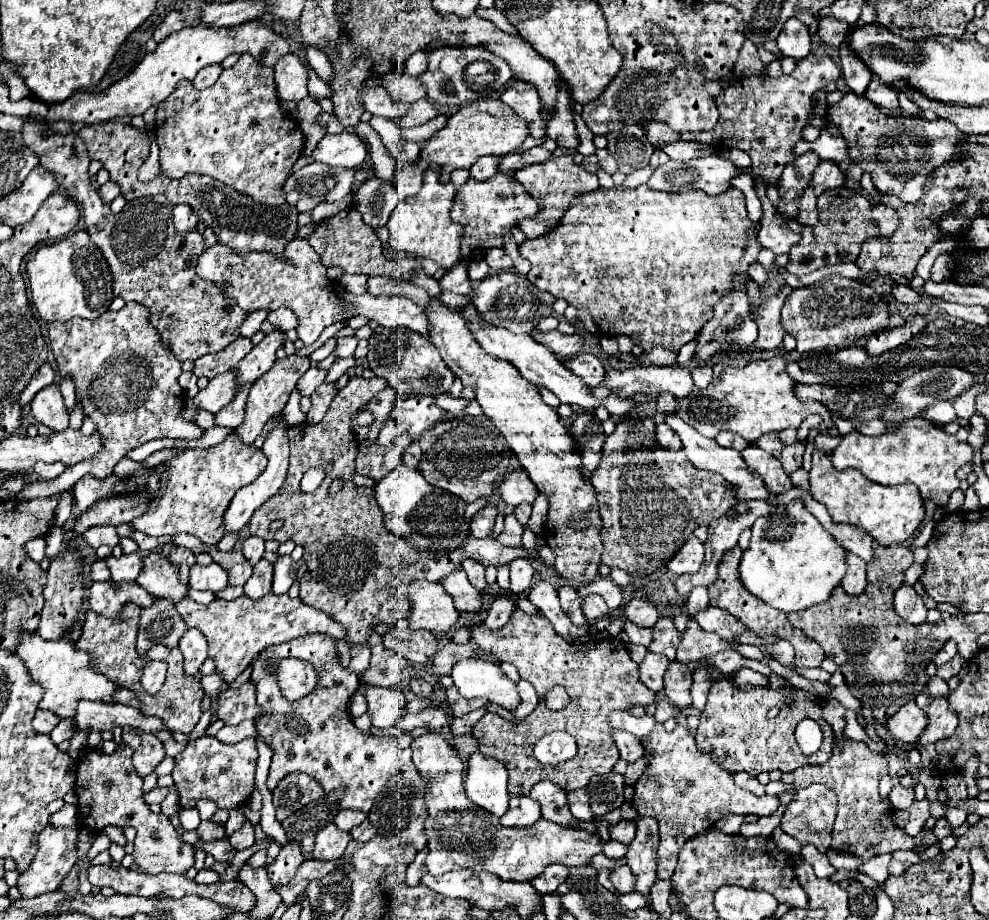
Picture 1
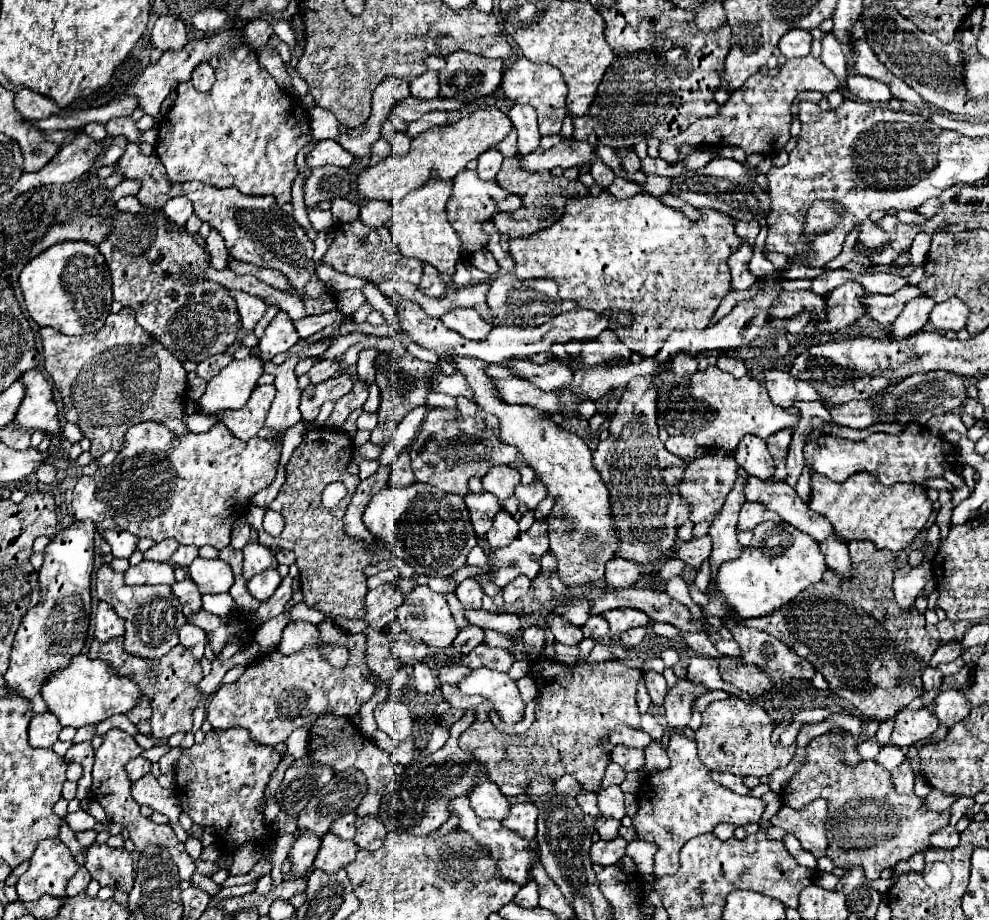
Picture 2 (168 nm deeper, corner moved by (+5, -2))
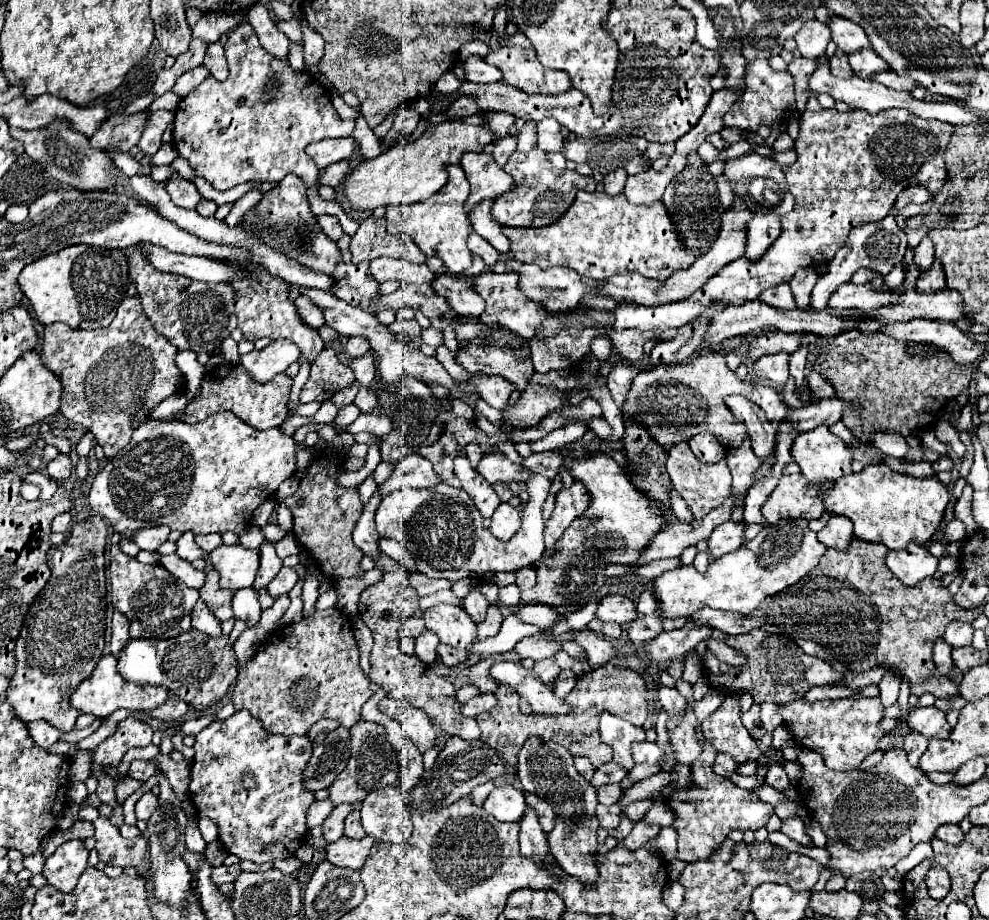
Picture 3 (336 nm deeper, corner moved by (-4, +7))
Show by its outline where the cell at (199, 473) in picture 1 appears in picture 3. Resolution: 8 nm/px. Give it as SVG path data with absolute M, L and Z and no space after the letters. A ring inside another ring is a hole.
M223 411L223 413L215 413L211 417L207 417L205 421L199 421L199 423L183 423L183 421L145 421L139 429L133 431L133 437L131 437L131 443L119 451L119 455L115 455L115 463L109 461L105 465L103 471L99 471L93 479L93 485L91 485L91 493L89 493L89 505L91 509L101 515L103 519L109 521L109 525L113 527L113 531L117 531L119 535L123 535L125 539L133 539L133 535L139 531L139 529L147 529L147 527L159 527L159 525L167 525L171 529L181 529L181 531L193 531L195 535L199 533L227 533L227 531L233 531L233 533L241 533L243 529L247 529L251 525L251 517L253 517L253 511L265 501L269 499L277 487L289 479L291 475L295 473L295 441L293 437L287 437L283 435L279 429L267 429L267 431L257 431L253 429L251 425L239 421L233 413L229 411Z

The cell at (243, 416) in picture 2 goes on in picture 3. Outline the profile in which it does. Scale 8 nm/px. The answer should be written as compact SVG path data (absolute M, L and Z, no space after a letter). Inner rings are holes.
M219 365L205 373L199 395L193 401L189 401L181 413L167 417L167 421L177 419L185 423L197 423L219 411L233 411L241 421L245 421L247 425L255 429L273 429L287 419L287 401L289 401L291 387L293 387L293 379L287 377L285 373L279 373L271 381L261 385L261 383L255 383L253 377L241 365L235 365L235 367Z

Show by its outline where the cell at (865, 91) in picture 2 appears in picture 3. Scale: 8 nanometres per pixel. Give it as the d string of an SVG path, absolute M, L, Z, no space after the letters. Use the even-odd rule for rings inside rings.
M871 47L853 51L847 57L849 57L851 69L861 79L869 79L871 75L875 75L879 71L887 71L887 63L883 63L883 59L879 59L879 55L875 55L875 51Z

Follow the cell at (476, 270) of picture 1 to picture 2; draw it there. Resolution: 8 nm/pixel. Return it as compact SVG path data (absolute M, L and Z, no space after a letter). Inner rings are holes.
M458 263L456 266L456 272L452 277L453 282L458 286L466 286L471 282L471 274L466 269L465 265Z

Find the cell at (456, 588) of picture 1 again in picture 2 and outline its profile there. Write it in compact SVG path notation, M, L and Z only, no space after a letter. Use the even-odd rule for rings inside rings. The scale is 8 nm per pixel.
M480 608L480 610L466 610L464 616L470 624L476 624L480 628L492 628L492 630L508 634L508 636L514 636L522 628L518 616L508 614L508 612L498 614L498 612L486 612Z

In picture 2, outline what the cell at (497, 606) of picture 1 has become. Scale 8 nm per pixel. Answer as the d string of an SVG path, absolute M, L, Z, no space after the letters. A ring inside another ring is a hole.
M462 628L458 638L454 640L454 648L458 654L466 654L466 652L472 652L474 646L482 644L484 642L484 630L482 628Z

